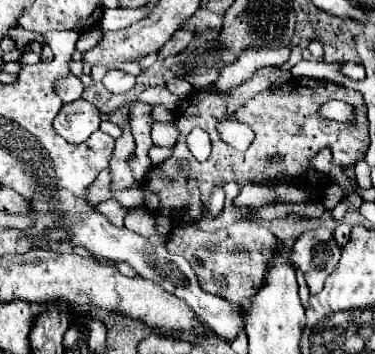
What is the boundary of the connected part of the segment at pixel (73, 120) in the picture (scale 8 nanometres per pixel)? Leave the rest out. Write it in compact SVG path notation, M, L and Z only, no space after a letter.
M77 99L61 107L53 127L69 143L83 143L91 133L99 129L99 121L99 109L85 99Z

